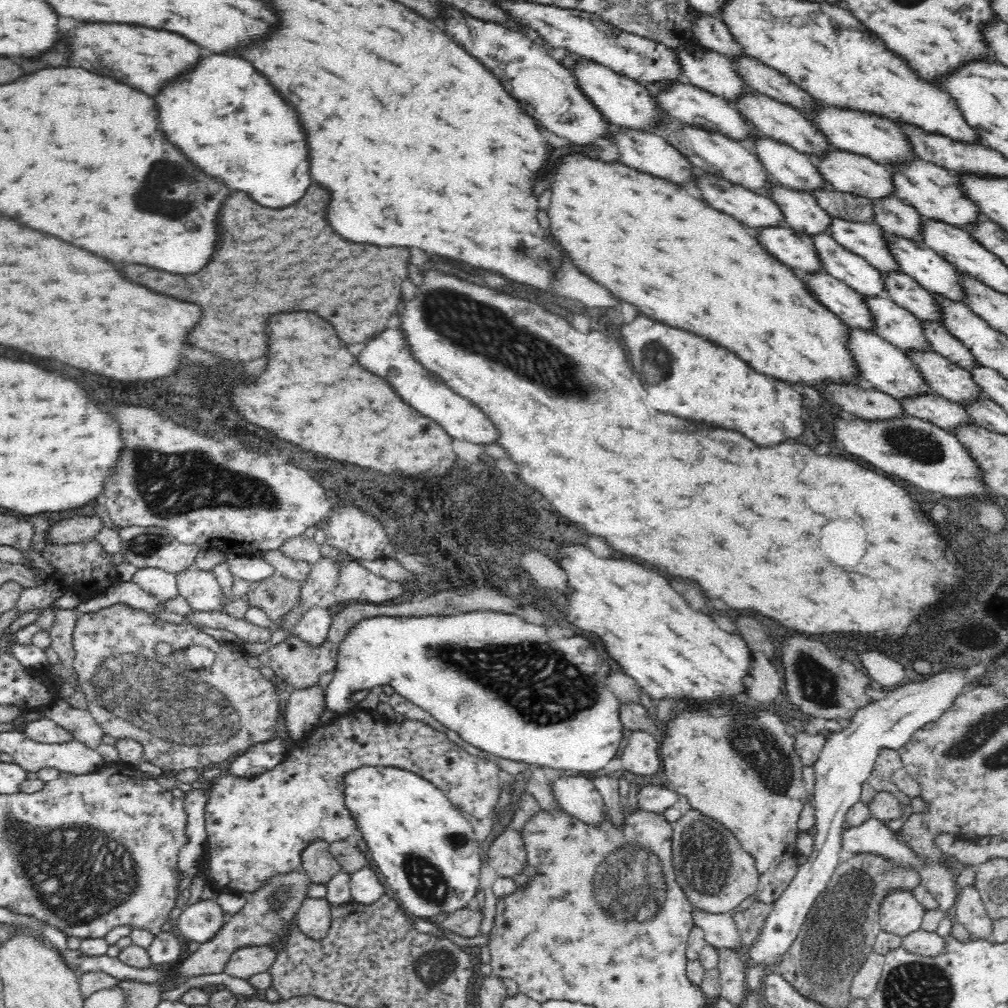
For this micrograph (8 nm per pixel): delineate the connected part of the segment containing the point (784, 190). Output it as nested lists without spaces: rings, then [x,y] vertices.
[[[768,180],[760,192],[776,203],[784,224],[807,235],[827,230],[830,215],[816,203],[810,192]]]

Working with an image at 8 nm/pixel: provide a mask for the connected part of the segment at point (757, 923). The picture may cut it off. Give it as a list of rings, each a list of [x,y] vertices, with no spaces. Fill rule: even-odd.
[[[754,901],[746,910],[732,913],[732,917],[741,931],[742,944],[748,948],[758,939],[764,920],[773,909],[773,903]]]

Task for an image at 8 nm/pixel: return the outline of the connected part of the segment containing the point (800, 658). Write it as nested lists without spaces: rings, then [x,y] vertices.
[[[784,636],[780,640],[780,650],[776,652],[780,652],[780,666],[784,670],[783,692],[806,714],[825,719],[850,719],[856,708],[870,699],[864,693],[868,678],[850,662],[836,658],[824,642],[808,636]]]

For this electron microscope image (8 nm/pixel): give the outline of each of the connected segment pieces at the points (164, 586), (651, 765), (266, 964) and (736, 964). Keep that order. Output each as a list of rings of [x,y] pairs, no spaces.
[[[141,568],[133,575],[132,582],[152,597],[166,601],[177,596],[174,573],[160,568]]]
[[[630,729],[626,746],[620,750],[622,766],[635,776],[653,775],[660,766],[657,735],[642,729]]]
[[[264,944],[238,949],[229,958],[225,972],[238,978],[248,979],[259,972],[266,972],[277,959],[278,947]]]
[[[715,947],[715,949],[718,953],[717,969],[721,995],[732,1004],[744,1005],[747,992],[744,963],[730,949],[724,947]]]

